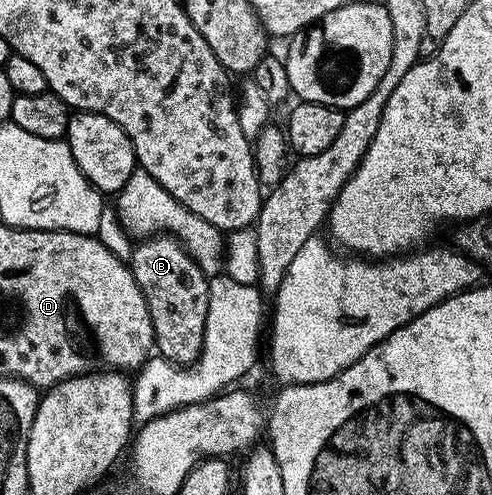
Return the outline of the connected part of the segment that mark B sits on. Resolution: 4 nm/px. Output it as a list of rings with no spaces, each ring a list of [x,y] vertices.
[[[169,233],[142,239],[129,257],[131,274],[137,280],[153,320],[155,350],[179,367],[190,367],[202,352],[206,312],[209,309],[209,282],[186,245]]]

